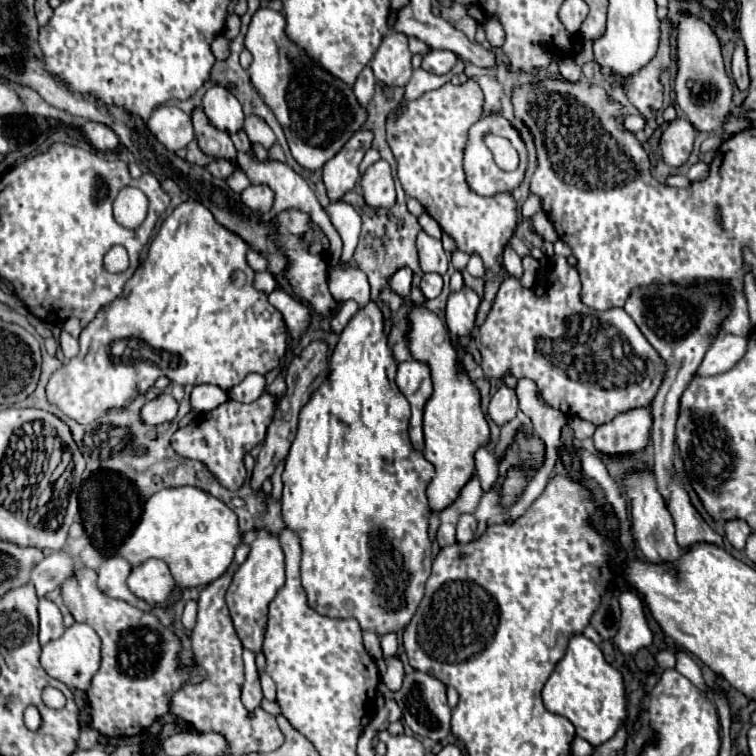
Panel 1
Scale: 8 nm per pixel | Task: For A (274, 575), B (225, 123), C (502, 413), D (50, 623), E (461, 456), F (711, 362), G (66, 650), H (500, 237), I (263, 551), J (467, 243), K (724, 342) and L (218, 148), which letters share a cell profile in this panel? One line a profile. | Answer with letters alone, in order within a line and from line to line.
A I
B
C
D
E
F K
G
H J
L

